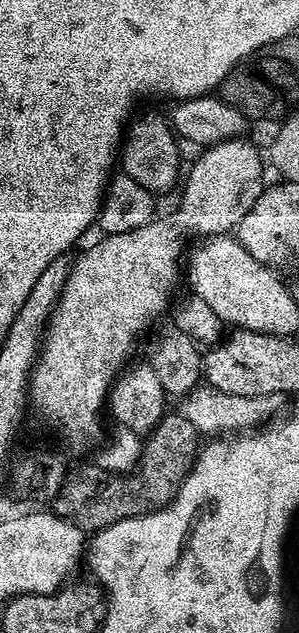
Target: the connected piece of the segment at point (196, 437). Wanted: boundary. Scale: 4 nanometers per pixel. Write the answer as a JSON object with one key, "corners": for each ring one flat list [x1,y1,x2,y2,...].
{"corners":[[179,411,165,412,156,430,147,434,143,442,138,472,135,475,111,473,104,480,94,483,92,509,80,509,80,521,84,521,84,531,99,531,119,521,125,521,131,517,144,517,148,513,157,513,159,509,165,509,176,498,180,484,188,478,188,473,192,469,192,464,196,462,201,448,202,435,196,430,194,423,190,423,190,419,186,419]]}

